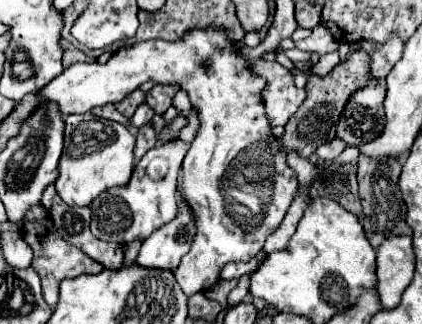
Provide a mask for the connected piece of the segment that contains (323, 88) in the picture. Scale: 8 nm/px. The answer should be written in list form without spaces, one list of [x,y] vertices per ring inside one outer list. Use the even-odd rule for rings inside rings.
[[[359,49],[355,53],[349,53],[347,59],[341,61],[337,69],[333,69],[325,77],[319,77],[315,73],[307,75],[307,99],[285,125],[285,135],[281,137],[285,149],[297,149],[303,157],[309,157],[321,143],[329,143],[335,137],[335,127],[339,123],[341,111],[345,109],[345,103],[349,101],[349,95],[353,95],[353,91],[359,91],[361,87],[367,87],[369,83],[377,83],[377,79],[369,75],[369,59],[369,53]]]

